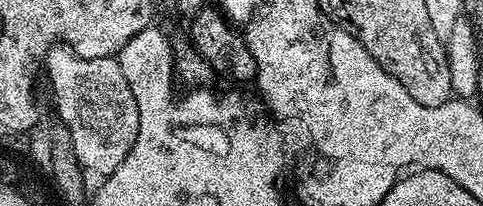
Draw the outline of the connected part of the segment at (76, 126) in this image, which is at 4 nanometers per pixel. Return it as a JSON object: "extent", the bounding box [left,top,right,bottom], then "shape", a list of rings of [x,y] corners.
{"extent":[46,47,138,178],"shape":[[[56,47],[46,58],[46,73],[47,69],[52,93],[56,96],[56,109],[60,112],[59,124],[68,131],[77,163],[89,174],[100,173],[101,178],[109,177],[118,163],[126,159],[138,135],[138,103],[134,103],[134,91],[130,91],[130,83],[126,83],[126,75],[122,75],[119,60],[116,57],[86,59],[67,47]]]}

